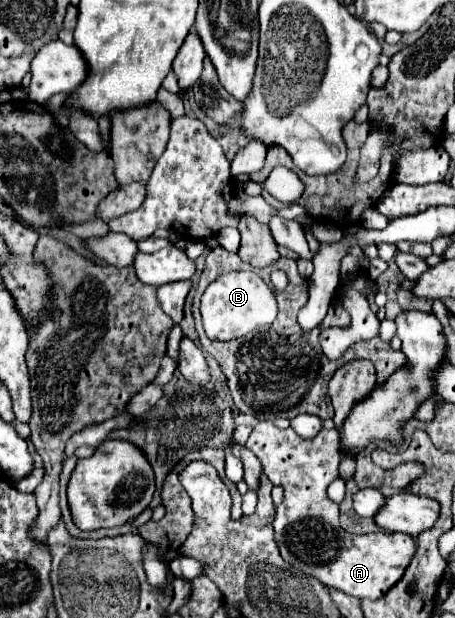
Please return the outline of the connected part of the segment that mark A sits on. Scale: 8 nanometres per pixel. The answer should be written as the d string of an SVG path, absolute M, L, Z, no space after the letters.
M260 421L246 447L260 459L272 485L284 489L284 501L276 507L274 517L276 543L284 561L324 585L358 599L380 599L404 575L408 561L416 555L416 537L388 531L350 535L338 525L336 503L326 495L326 487L338 477L338 429L322 429L314 439L302 439L292 427L278 429L272 421Z

